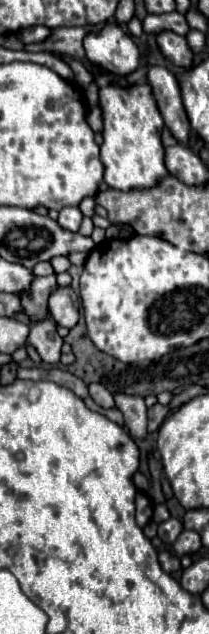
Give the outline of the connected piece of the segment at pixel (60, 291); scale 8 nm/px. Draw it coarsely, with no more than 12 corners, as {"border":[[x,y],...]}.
{"border":[[71,288],[49,298],[55,322],[71,330],[79,322],[79,298]]}

